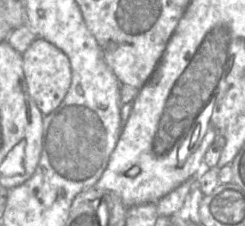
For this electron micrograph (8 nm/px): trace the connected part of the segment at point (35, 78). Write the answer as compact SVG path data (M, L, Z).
M37 37L22 53L23 72L27 90L43 115L54 111L64 99L71 84L71 65L68 57L49 41Z

